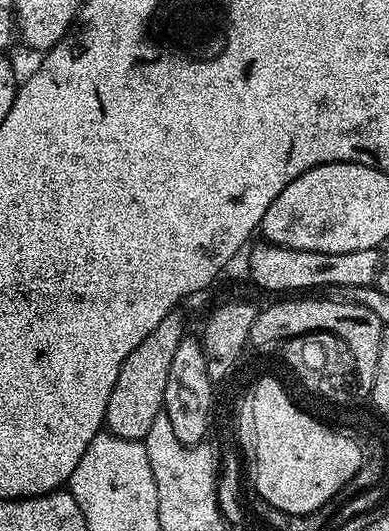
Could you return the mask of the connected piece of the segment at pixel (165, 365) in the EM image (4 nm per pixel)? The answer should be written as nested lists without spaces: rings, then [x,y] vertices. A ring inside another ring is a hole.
[[[173,311],[165,315],[165,319],[161,319],[161,323],[153,327],[153,331],[149,331],[149,335],[145,335],[145,339],[133,347],[133,351],[129,351],[117,375],[117,383],[113,383],[113,395],[109,395],[109,403],[105,407],[106,432],[114,437],[135,441],[142,441],[145,435],[149,435],[153,419],[157,419],[157,415],[163,412],[169,367],[184,335],[183,317],[179,311]]]

